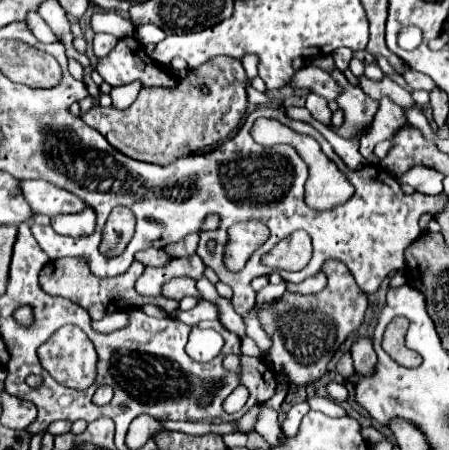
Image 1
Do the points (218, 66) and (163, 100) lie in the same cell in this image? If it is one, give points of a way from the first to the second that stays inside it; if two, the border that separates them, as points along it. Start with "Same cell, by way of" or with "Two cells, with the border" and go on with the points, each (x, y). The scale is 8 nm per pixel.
Same cell, by way of (188, 86)

